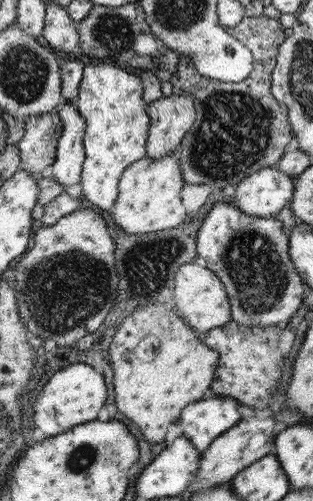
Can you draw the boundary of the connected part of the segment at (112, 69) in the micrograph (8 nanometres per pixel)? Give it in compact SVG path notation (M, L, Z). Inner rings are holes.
M100 61L84 66L74 104L77 113L85 118L83 136L84 160L81 166L80 184L84 204L98 210L110 211L118 194L118 181L122 171L135 160L145 156L145 140L149 127L149 116L145 113L142 98L143 88L139 76L114 63Z

